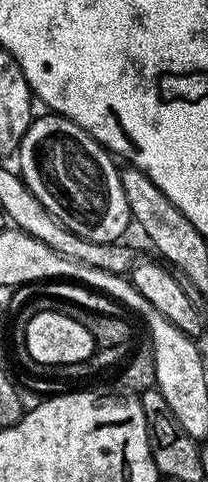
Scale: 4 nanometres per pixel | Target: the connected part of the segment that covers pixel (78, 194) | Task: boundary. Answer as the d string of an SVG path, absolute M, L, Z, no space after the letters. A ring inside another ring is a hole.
M36 116L21 139L17 154L19 176L27 185L27 190L41 199L41 207L45 207L45 211L49 211L49 215L56 217L73 235L95 244L118 242L127 224L130 226L133 221L129 203L125 203L125 191L121 187L120 166L113 160L112 154L94 141L80 125L67 117L46 116Z

